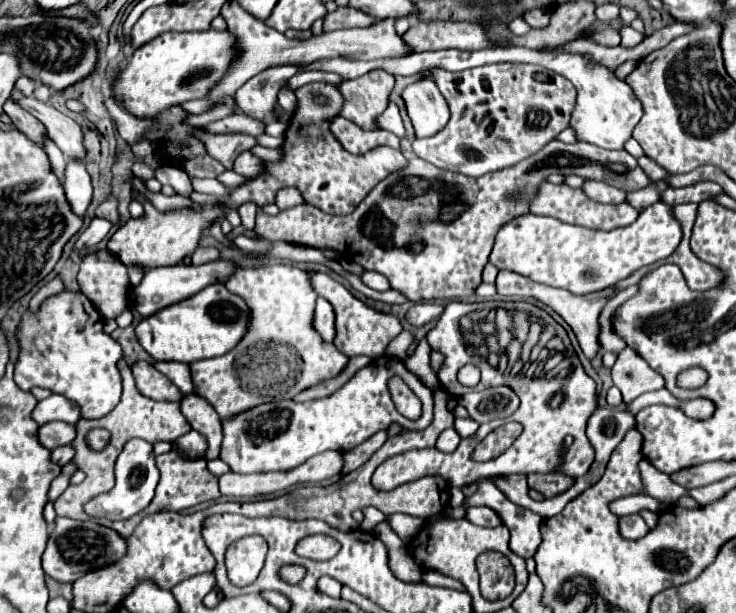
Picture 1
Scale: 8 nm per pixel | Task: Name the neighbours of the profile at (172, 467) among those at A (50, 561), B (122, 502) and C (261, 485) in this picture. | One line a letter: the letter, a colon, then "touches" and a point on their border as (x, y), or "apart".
A: touches (116, 531)
B: touches (152, 496)
C: touches (219, 487)

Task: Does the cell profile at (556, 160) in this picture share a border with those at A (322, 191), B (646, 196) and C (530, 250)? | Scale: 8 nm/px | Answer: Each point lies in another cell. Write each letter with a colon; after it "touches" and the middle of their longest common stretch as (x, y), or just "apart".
A: touches (359, 201)
B: touches (640, 188)
C: touches (499, 229)

